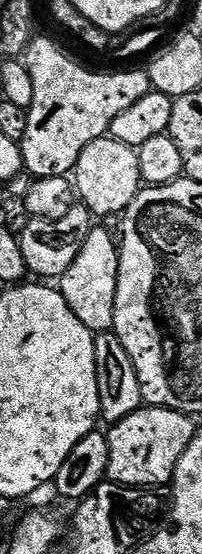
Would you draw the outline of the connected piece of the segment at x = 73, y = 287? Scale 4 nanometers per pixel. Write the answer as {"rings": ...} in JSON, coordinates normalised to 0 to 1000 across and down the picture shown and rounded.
{"rings":[[[460,408],[436,419],[426,435],[366,464],[366,478],[287,507],[287,523],[317,532],[327,551],[465,601],[554,597],[564,579],[564,543],[584,529],[584,493],[594,491],[594,448],[564,424],[505,412]]]}

